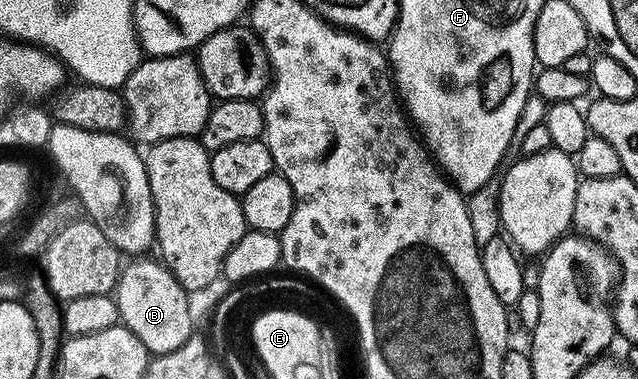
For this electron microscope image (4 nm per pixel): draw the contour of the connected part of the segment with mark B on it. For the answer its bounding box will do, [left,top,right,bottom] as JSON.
[115,256,194,355]

